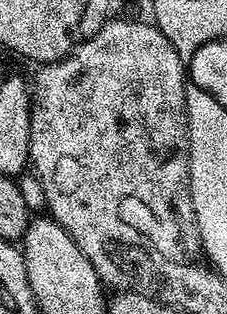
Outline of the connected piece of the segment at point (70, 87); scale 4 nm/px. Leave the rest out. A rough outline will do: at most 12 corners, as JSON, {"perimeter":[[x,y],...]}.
{"perimeter":[[112,17],[33,78],[29,162],[108,287],[191,190],[184,59]]}

